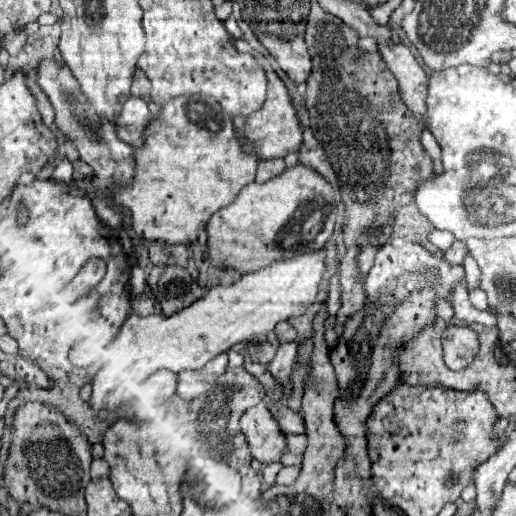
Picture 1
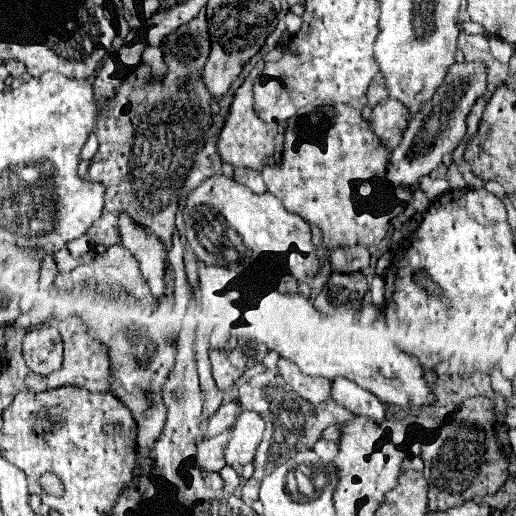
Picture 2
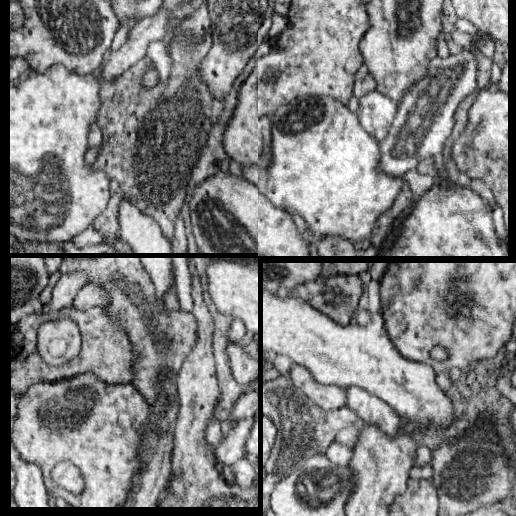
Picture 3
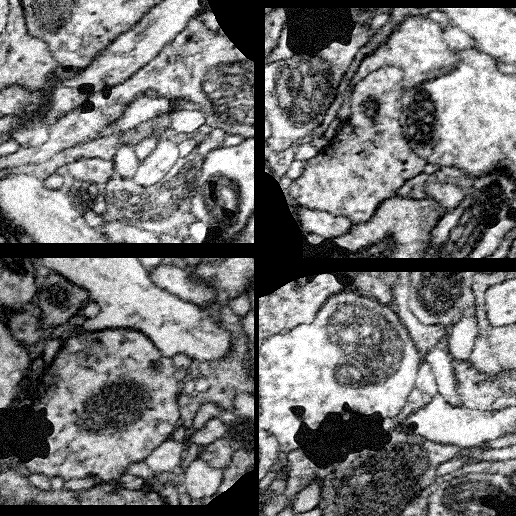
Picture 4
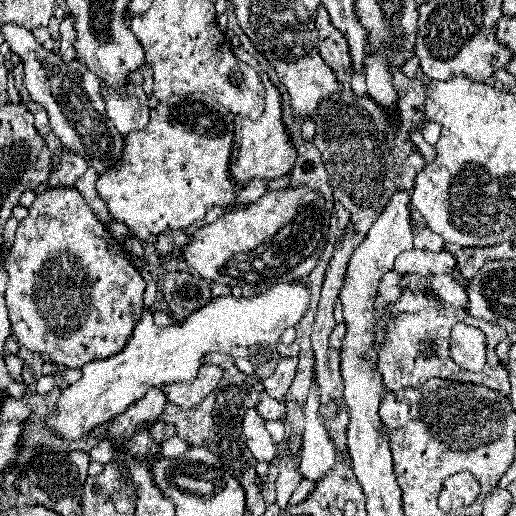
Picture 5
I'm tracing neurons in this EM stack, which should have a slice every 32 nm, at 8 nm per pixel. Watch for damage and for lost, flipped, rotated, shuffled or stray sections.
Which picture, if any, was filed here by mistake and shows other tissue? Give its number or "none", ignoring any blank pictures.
none

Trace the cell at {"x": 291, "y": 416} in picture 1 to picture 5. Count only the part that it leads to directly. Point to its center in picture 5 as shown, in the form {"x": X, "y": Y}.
{"x": 270, "y": 410}

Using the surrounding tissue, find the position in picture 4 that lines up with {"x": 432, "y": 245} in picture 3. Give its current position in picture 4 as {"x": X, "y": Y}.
{"x": 66, "y": 415}

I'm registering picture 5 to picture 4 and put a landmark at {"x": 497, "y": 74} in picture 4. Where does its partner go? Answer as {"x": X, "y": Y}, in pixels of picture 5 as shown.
{"x": 210, "y": 206}

